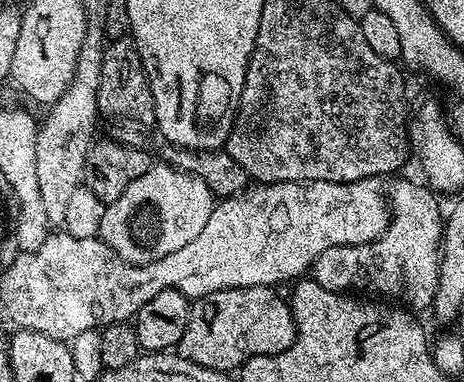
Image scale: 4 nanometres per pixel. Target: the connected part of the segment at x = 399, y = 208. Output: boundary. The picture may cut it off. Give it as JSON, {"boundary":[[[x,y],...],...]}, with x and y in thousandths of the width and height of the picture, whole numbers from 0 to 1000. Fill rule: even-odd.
{"boundary":[[[858,474],[849,487],[843,482],[836,495],[841,592],[808,631],[797,631],[789,641],[735,641],[703,652],[677,683],[672,730],[690,741],[690,751],[718,767],[761,762],[772,772],[813,772],[817,780],[838,783],[884,814],[925,812],[935,793],[944,712],[953,686],[957,547],[953,558],[942,521],[946,524],[935,495],[909,479],[899,484],[892,474]]]}

